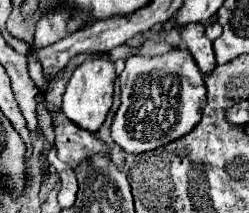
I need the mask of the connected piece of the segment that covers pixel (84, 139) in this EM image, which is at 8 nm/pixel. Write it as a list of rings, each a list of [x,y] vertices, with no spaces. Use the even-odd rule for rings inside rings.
[[[42,101],[44,107],[50,111],[52,115],[52,123],[54,123],[54,133],[56,133],[56,153],[58,157],[68,163],[72,169],[78,167],[78,163],[82,163],[84,159],[88,159],[92,153],[100,153],[100,155],[108,155],[108,147],[92,133],[76,127],[72,121],[68,121],[60,109],[48,105],[48,101]]]

